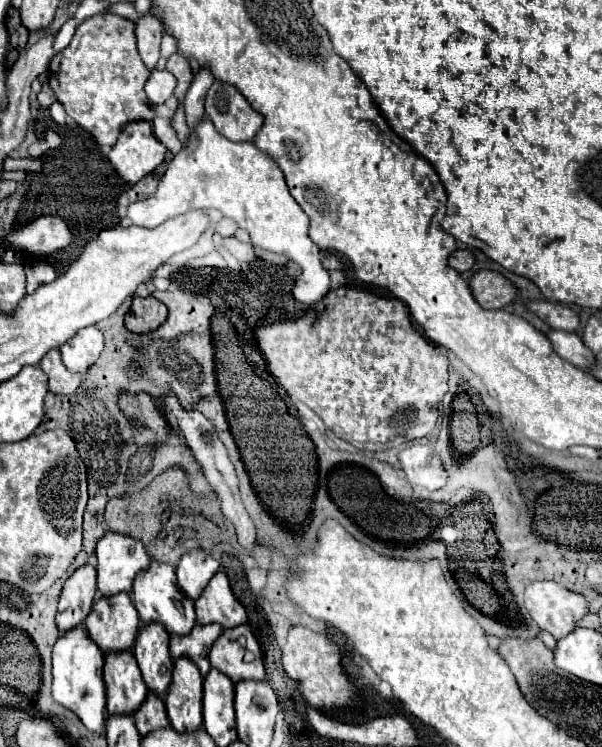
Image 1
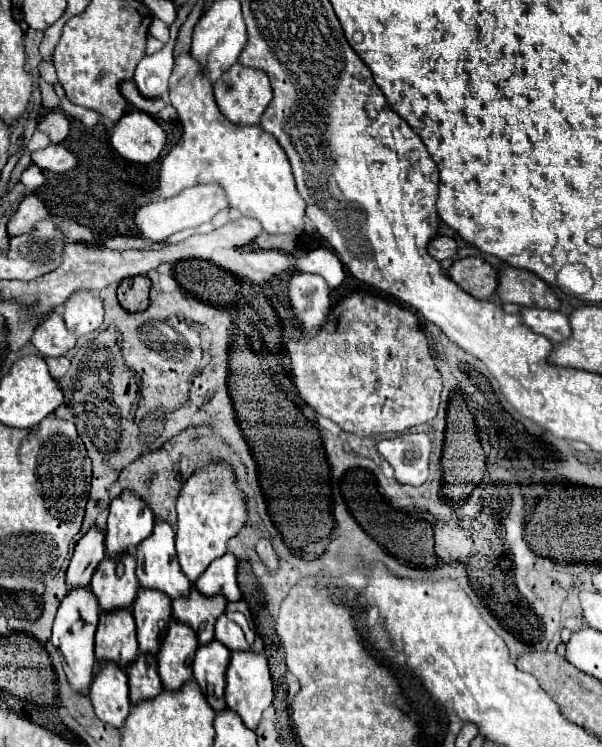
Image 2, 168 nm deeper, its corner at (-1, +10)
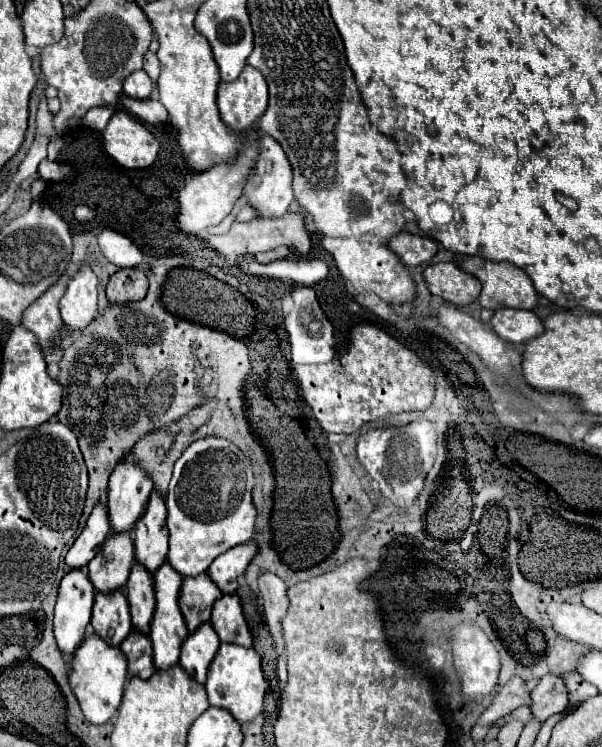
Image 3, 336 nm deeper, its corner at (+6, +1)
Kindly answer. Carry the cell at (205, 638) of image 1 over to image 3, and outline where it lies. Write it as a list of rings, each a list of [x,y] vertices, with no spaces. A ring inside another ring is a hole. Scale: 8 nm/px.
[[[202,573],[200,577],[184,577],[180,593],[182,615],[186,619],[188,631],[194,631],[200,623],[210,619],[212,605],[220,597],[220,589],[216,589],[216,585],[208,581],[208,575]]]

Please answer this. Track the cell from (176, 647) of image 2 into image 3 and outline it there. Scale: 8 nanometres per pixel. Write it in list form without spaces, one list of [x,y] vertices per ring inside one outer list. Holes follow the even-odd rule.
[[[168,561],[164,565],[160,565],[160,569],[156,571],[156,577],[154,577],[156,611],[154,611],[152,625],[150,625],[150,639],[152,639],[152,647],[154,647],[154,665],[156,665],[156,669],[168,669],[168,667],[178,663],[182,641],[188,635],[186,621],[184,621],[184,617],[180,613],[180,605],[178,605],[180,585],[182,585],[180,573],[176,573],[176,569],[172,569],[172,565],[168,565]]]

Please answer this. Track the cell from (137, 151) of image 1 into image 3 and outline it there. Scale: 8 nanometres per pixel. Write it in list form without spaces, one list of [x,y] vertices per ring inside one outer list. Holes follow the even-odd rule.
[[[120,109],[108,121],[102,137],[106,153],[126,169],[152,165],[160,149],[156,137],[136,117]]]

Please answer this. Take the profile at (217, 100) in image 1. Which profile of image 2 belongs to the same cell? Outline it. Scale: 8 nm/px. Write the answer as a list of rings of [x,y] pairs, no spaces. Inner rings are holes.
[[[233,64],[215,84],[213,84],[213,94],[215,94],[215,102],[221,110],[221,114],[237,126],[245,126],[245,124],[259,124],[261,114],[265,112],[265,108],[269,106],[273,94],[271,94],[271,86],[269,86],[269,78],[265,72],[255,70],[255,68],[247,68],[241,64]]]

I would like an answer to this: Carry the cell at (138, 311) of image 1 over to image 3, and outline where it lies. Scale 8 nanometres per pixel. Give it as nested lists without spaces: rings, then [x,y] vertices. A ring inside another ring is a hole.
[[[122,267],[118,269],[106,287],[106,295],[108,301],[112,303],[132,303],[132,301],[140,301],[146,297],[148,291],[148,279],[146,273],[136,269],[136,267]]]

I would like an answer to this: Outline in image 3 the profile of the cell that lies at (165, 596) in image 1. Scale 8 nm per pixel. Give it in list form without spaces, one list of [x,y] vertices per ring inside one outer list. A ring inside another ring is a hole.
[[[154,489],[148,501],[148,509],[134,529],[136,561],[154,573],[168,555],[168,527],[166,527],[166,501],[160,491]]]

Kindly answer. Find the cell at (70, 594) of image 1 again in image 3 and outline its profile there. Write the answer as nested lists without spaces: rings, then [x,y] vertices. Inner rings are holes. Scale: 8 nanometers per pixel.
[[[98,503],[98,505],[92,509],[92,513],[90,513],[84,531],[82,531],[80,537],[74,541],[74,545],[70,547],[70,551],[68,551],[68,555],[66,555],[66,563],[68,563],[72,569],[88,565],[88,561],[100,551],[100,545],[104,545],[104,541],[106,541],[108,535],[110,535],[108,509],[106,509],[106,505]]]

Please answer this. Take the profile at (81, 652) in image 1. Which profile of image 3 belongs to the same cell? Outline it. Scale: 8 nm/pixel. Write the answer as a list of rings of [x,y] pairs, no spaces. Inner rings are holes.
[[[82,569],[66,573],[58,587],[58,603],[54,609],[54,635],[62,653],[72,655],[84,639],[94,603],[92,581]]]

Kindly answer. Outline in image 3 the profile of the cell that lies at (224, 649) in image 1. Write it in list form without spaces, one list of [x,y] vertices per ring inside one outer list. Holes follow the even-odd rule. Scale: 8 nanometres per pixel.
[[[222,595],[212,609],[212,625],[220,637],[220,641],[232,641],[244,647],[252,647],[252,635],[246,625],[240,597]]]

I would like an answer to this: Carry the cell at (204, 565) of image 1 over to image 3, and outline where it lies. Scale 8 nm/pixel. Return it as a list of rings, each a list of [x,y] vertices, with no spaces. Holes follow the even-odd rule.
[[[202,437],[182,453],[182,457],[174,463],[174,475],[166,493],[168,529],[170,529],[168,563],[180,575],[196,577],[208,571],[208,567],[218,555],[254,537],[254,523],[256,523],[256,507],[252,503],[254,485],[256,485],[256,479],[254,479],[250,457],[242,449],[238,449],[230,439]]]

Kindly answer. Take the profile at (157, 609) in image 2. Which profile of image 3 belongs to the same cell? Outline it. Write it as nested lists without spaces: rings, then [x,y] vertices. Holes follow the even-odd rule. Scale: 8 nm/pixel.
[[[132,565],[132,573],[128,577],[126,585],[128,601],[130,601],[130,613],[132,613],[132,625],[140,633],[150,631],[150,621],[156,609],[154,599],[154,581],[152,575],[142,565]]]

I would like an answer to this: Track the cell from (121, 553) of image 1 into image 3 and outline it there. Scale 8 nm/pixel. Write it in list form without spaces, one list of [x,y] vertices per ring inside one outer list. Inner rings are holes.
[[[126,455],[112,471],[108,489],[112,533],[132,531],[136,521],[144,513],[148,497],[154,489],[152,479],[148,477],[148,473],[144,473],[144,469],[140,469],[140,465],[130,459],[130,455]]]

